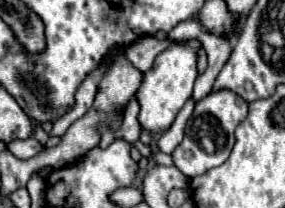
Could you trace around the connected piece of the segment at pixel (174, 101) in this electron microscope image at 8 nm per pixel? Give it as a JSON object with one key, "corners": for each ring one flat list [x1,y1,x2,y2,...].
{"corners":[[190,39,190,41,184,41,184,43,174,43,166,51,162,51,156,57,152,69,148,69,144,73,142,85,136,91,136,97,140,101,138,121,150,133,166,131,172,125,172,121,176,119,176,115,182,109,182,105,186,103,186,99,192,95,192,85,198,77,196,61,198,61,200,49,202,49,202,43,198,39]]}

